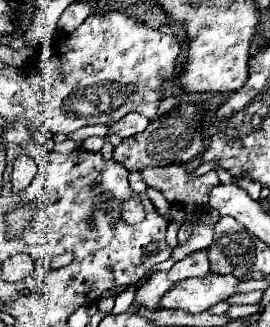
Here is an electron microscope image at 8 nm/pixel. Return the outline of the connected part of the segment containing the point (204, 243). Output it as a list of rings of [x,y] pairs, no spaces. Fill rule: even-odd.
[[[196,218],[190,224],[192,224],[192,234],[190,234],[188,242],[182,246],[176,246],[172,250],[170,258],[184,258],[192,250],[204,250],[212,244],[212,236],[214,236],[214,224],[212,222],[202,222],[200,218]]]

